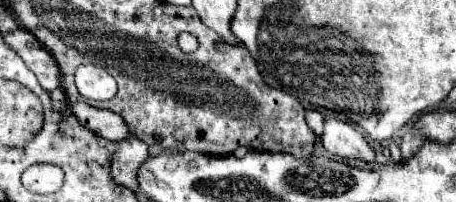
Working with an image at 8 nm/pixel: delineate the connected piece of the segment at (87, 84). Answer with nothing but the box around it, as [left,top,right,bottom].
[75,66,117,101]

